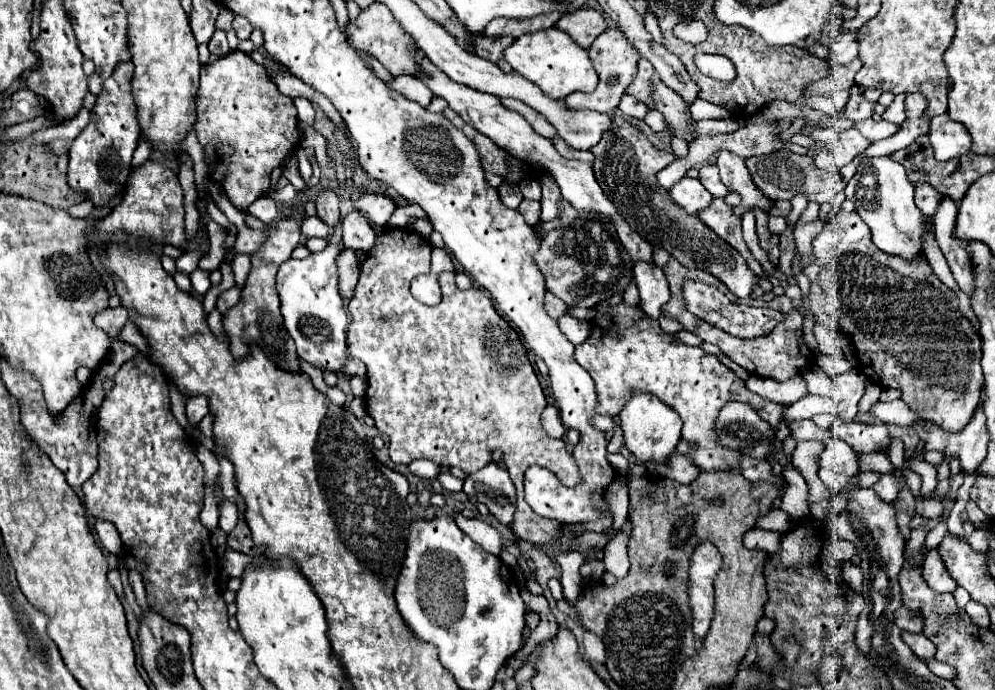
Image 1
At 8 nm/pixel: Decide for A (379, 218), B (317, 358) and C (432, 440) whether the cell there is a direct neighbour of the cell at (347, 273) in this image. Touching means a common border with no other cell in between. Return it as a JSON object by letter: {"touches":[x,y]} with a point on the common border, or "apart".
{"A":"apart","B":{"touches":[337,278]},"C":{"touches":[356,283]}}

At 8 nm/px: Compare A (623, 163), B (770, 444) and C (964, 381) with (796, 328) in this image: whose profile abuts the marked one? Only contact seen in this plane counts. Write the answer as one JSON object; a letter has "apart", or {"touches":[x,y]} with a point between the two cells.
{"A":{"touches":[713,277]},"B":"apart","C":{"touches":[798,309]}}

